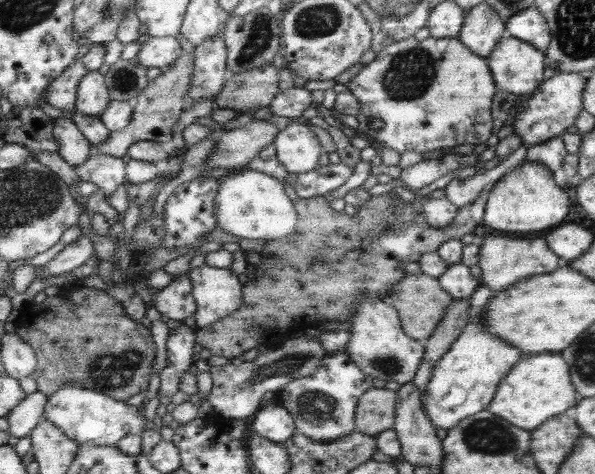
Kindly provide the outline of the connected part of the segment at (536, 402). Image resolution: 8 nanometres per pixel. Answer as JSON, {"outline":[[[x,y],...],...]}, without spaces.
{"outline":[[[525,354],[497,382],[487,409],[512,426],[531,431],[556,414],[571,413],[578,398],[569,379],[568,366],[558,354],[532,354],[530,358]]]}

